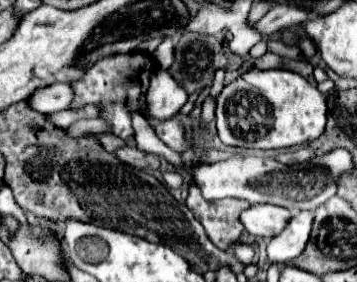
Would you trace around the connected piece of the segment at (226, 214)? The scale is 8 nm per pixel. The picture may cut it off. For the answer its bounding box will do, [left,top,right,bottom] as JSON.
[186,183,250,251]

